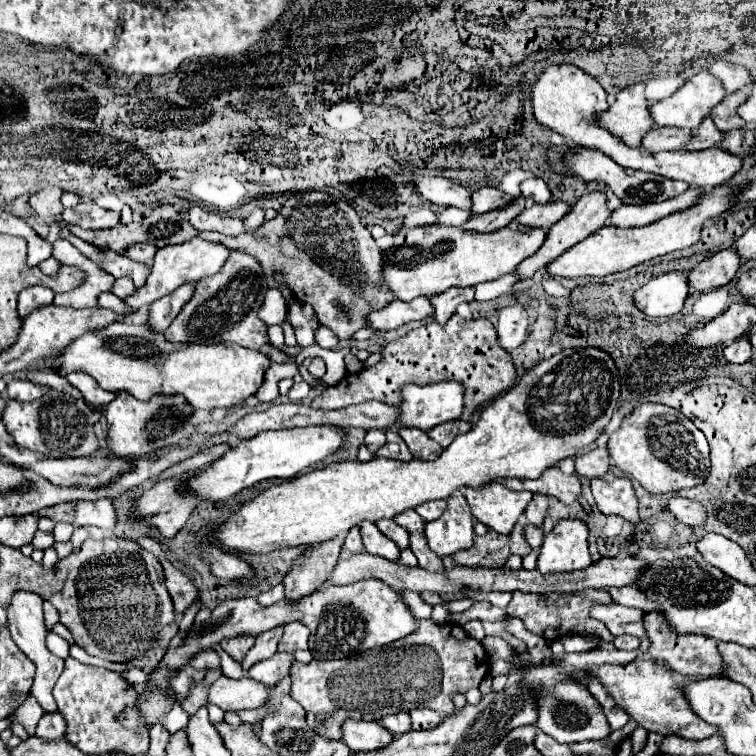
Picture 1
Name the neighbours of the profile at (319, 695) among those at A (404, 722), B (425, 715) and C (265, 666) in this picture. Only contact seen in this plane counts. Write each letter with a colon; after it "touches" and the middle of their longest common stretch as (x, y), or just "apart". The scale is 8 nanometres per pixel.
A: touches (395, 713)
B: touches (427, 708)
C: touches (290, 668)

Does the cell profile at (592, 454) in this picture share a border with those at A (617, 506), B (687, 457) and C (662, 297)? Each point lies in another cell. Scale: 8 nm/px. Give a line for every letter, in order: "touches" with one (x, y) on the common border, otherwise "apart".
A: touches (596, 478)
B: touches (609, 456)
C: apart

